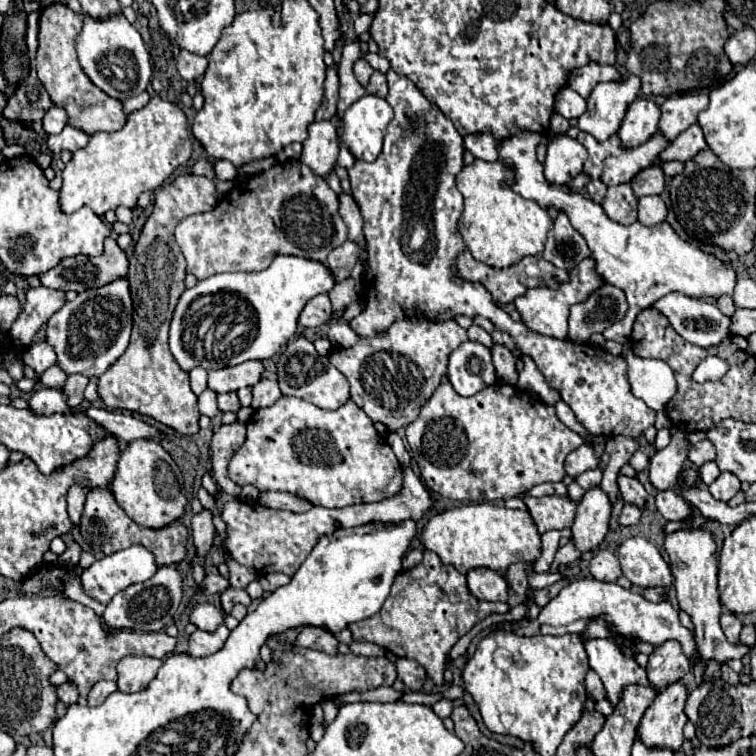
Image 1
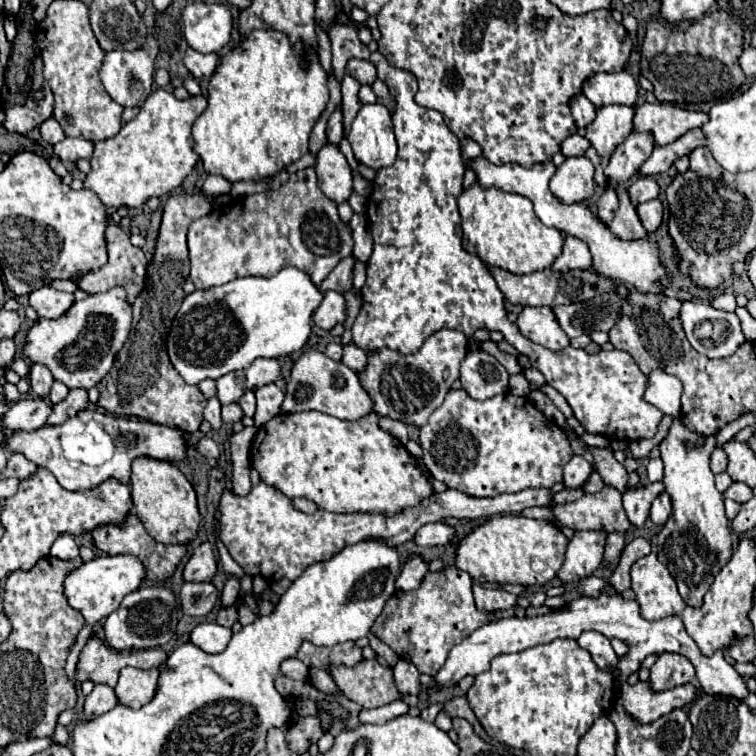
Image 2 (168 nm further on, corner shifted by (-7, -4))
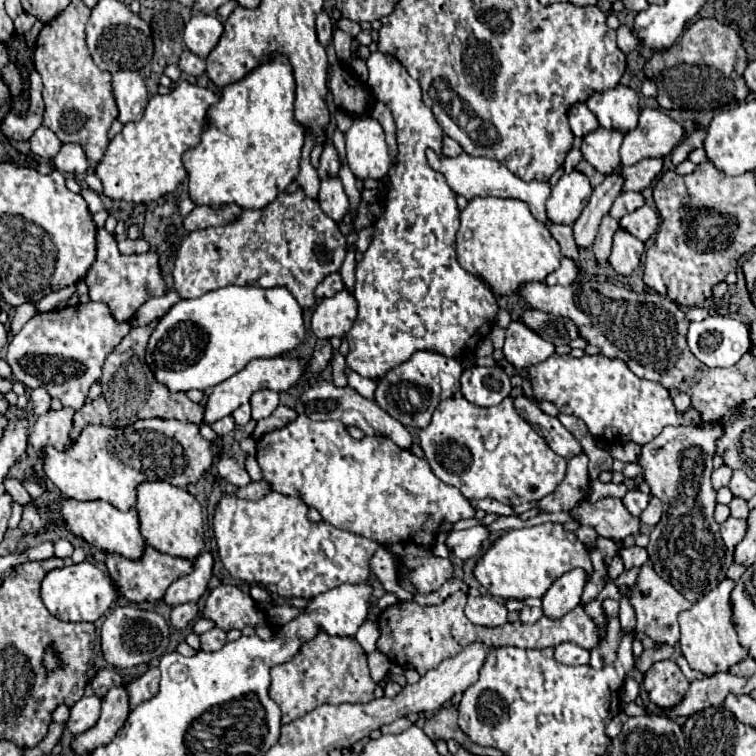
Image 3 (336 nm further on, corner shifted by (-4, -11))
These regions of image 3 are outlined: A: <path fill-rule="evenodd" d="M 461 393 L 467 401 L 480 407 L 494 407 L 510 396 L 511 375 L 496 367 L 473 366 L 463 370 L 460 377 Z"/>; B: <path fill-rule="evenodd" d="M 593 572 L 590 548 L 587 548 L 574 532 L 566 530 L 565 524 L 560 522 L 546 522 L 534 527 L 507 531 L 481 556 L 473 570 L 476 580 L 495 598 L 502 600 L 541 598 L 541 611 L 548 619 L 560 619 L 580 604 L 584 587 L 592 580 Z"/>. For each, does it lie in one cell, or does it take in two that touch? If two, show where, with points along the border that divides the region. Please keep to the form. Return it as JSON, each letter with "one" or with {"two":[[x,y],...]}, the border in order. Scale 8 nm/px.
{"A":"one","B":{"two":[[587,581],[585,572],[580,567],[571,568],[564,572],[541,598]]}}

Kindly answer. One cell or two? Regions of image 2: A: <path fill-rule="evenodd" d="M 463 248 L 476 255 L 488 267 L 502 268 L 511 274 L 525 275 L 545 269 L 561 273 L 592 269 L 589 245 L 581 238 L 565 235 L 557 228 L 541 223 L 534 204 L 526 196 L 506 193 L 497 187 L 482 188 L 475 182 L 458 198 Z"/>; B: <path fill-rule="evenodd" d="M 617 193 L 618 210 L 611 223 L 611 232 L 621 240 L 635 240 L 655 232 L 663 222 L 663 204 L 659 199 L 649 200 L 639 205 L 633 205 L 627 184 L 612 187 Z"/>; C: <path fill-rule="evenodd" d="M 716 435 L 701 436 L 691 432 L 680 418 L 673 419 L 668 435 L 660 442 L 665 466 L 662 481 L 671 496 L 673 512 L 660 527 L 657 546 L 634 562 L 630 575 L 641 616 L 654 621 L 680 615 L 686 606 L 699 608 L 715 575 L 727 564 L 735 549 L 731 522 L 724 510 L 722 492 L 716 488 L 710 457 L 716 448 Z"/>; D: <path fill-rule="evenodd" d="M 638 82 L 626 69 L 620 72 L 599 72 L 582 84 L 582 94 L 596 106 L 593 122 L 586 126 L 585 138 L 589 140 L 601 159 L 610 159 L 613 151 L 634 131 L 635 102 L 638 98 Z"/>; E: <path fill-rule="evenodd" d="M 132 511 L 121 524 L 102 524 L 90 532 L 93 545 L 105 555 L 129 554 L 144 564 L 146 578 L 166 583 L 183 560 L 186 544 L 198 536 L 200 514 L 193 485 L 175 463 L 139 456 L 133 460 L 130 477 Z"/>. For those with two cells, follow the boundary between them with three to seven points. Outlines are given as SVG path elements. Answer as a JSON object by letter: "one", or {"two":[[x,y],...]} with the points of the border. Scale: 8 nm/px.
{"A":{"two":[[564,237],[560,254],[552,262],[550,268]]},"B":{"two":[[636,205],[636,213],[647,233]]},"C":{"two":[[654,549],[657,558],[672,575],[677,591],[686,605]]},"D":{"two":[[634,106],[611,103],[600,105],[596,109]]},"E":{"two":[[131,512],[146,531],[158,541],[185,544]]}}

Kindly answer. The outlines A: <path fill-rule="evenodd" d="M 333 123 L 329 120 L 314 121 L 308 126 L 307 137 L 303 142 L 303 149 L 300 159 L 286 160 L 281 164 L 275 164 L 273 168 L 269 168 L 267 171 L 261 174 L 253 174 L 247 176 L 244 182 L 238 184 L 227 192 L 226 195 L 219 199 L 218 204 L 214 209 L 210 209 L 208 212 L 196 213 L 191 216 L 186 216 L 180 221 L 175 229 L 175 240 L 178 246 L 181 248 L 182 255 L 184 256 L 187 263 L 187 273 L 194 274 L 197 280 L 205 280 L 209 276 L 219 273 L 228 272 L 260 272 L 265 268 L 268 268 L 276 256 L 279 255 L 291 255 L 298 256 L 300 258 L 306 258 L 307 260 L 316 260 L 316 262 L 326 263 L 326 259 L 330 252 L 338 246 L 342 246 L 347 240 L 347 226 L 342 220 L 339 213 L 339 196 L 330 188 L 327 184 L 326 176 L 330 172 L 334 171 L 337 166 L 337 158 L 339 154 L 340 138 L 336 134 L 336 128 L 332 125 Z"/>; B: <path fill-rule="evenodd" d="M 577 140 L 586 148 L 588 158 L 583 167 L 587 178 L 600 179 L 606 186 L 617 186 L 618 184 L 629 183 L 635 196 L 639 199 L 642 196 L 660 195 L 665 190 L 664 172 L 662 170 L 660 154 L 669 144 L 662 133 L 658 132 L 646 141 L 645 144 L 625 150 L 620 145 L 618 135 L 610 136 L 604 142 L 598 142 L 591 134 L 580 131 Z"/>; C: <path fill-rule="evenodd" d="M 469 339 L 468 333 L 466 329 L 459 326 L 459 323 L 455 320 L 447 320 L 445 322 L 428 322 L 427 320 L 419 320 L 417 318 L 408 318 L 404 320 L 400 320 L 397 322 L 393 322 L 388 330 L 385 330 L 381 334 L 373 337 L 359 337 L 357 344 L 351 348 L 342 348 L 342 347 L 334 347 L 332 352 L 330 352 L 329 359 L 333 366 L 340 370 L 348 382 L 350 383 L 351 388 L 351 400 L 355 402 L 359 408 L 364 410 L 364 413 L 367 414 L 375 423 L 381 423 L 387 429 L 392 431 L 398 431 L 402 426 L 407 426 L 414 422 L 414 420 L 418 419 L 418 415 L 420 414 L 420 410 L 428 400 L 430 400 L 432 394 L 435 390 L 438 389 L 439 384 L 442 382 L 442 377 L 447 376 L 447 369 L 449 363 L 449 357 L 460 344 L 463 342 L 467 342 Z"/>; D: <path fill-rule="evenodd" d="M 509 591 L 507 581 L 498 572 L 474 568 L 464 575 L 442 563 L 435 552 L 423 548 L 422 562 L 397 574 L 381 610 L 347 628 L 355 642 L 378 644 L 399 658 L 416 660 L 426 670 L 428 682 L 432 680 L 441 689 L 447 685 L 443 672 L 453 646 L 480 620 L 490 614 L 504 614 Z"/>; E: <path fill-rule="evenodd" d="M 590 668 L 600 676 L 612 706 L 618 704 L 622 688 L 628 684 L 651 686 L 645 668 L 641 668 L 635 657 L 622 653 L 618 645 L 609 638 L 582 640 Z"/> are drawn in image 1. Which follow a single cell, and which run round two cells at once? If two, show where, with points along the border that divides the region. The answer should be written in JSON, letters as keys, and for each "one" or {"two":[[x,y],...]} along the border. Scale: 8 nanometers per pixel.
{"A":{"two":[[300,159],[315,174],[323,178]]},"B":{"two":[[659,166],[657,164],[647,165],[629,183]]},"C":"one","D":{"two":[[467,575],[467,588],[478,599],[504,602]]},"E":"one"}

